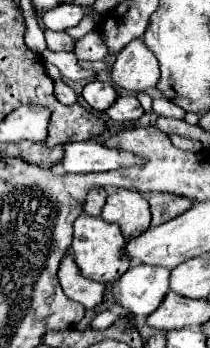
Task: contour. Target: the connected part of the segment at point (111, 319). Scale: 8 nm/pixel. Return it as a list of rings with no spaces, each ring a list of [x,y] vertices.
[[[104,311],[104,313],[96,315],[96,319],[92,321],[92,327],[94,327],[94,329],[106,329],[106,327],[114,325],[118,319],[122,319],[122,317],[116,315],[114,311]]]

